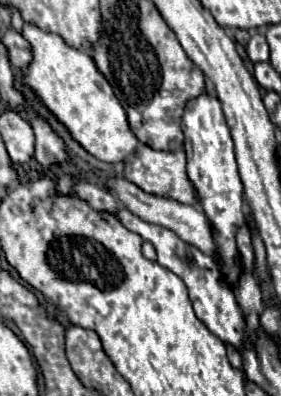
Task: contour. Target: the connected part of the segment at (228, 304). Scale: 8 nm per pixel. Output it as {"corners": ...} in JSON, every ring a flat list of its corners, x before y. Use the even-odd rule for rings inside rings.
{"corners":[[120,209,118,213,118,219,122,221,122,225,130,231,134,231,136,235,140,235,144,241,152,243,154,249,156,249,156,255,158,255,158,263,166,269,170,269,172,273,176,273,186,289,188,289,188,295,190,295,190,301,192,301,192,307,194,307,194,313,198,319,202,319,206,323,206,327,216,335,220,337,222,341,226,343,232,343,236,349,242,347,242,333,244,333,244,317,242,317,242,309,240,305,236,303,236,297,232,293,230,287,226,287,222,281,220,281,220,269,218,269,218,263,198,251,196,247,184,243,174,231,166,229,166,227,160,227,160,225,152,225,152,223,146,223,142,219,136,219,136,215,132,211,126,211,126,209]]}

